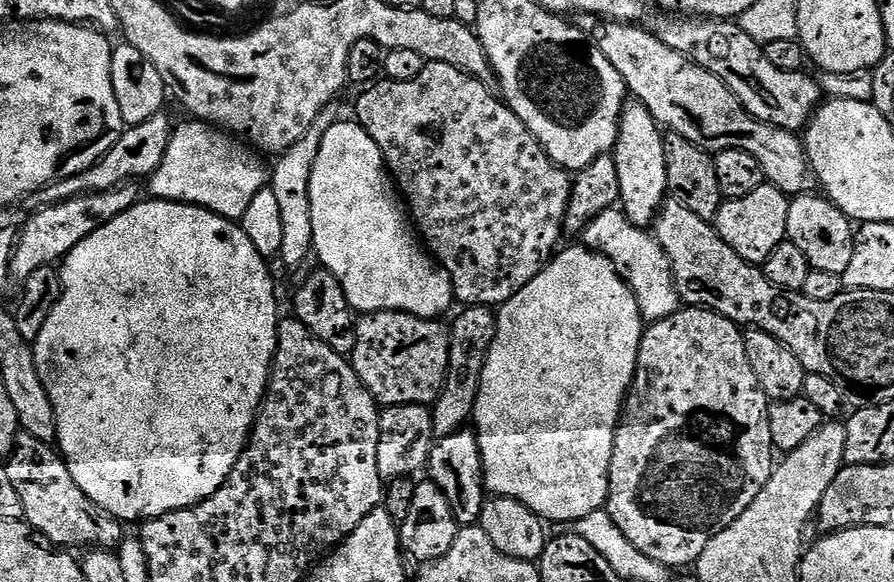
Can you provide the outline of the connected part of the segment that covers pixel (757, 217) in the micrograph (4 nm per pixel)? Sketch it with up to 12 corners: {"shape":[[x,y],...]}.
{"shape":[[765,182],[725,200],[716,233],[763,266],[788,235],[788,201]]}

